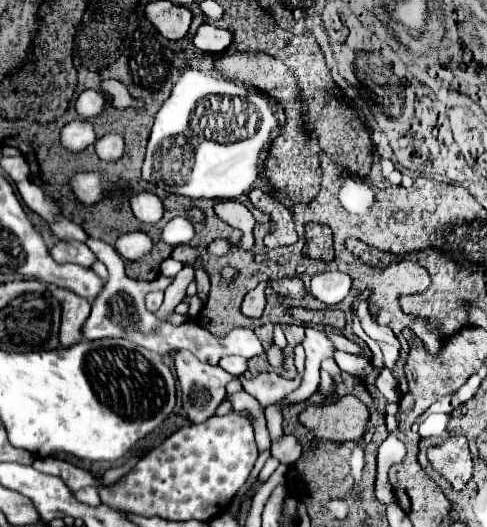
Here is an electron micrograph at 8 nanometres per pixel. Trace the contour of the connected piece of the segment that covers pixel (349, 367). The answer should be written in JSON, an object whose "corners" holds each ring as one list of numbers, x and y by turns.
{"corners":[[335,349,333,357,335,357,337,365,341,367,341,371,345,371,345,373,349,373,349,375,353,375,353,377,359,377,359,373,361,373,361,371,365,369,365,365,367,365,367,361,365,361,363,357,357,357,357,355,339,351,339,349]]}

